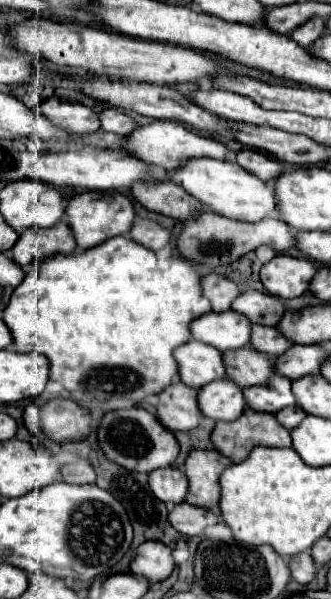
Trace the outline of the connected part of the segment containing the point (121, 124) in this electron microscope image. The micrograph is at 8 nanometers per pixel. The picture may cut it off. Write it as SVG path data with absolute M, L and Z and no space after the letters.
M108 107L102 113L98 113L100 125L104 131L108 133L116 133L116 135L128 135L136 125L134 121L126 115L126 111L116 109L116 107Z

